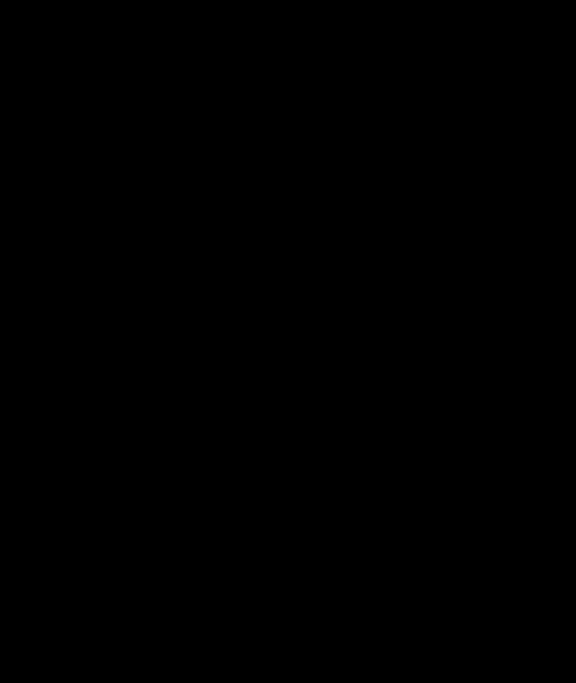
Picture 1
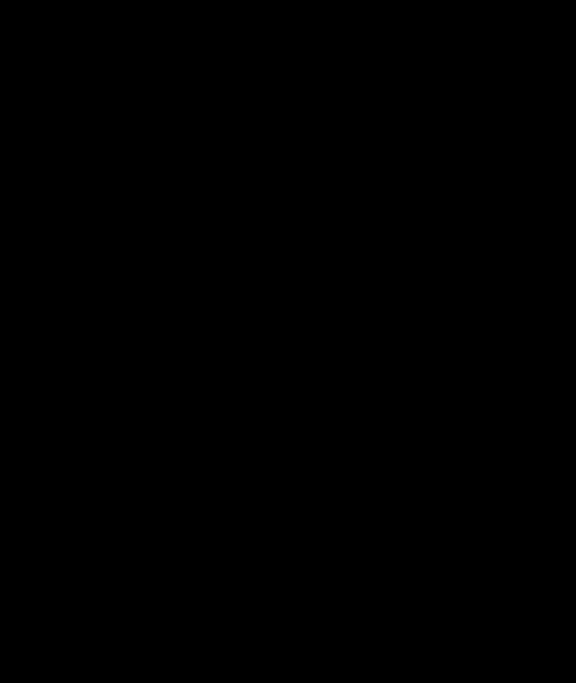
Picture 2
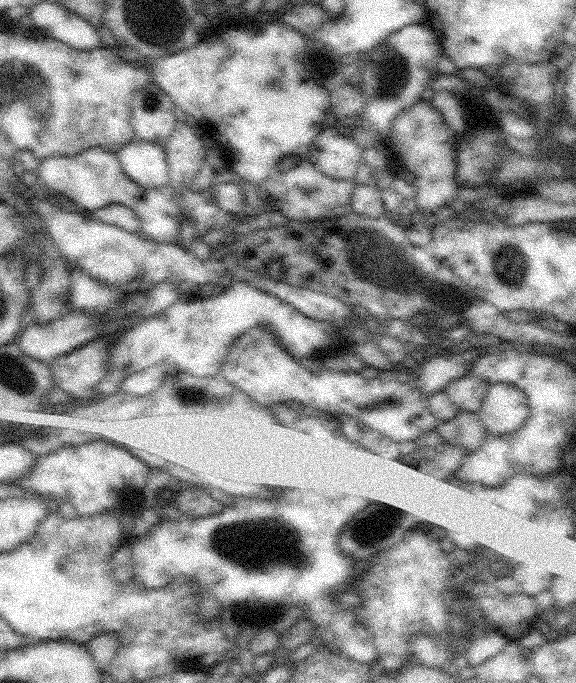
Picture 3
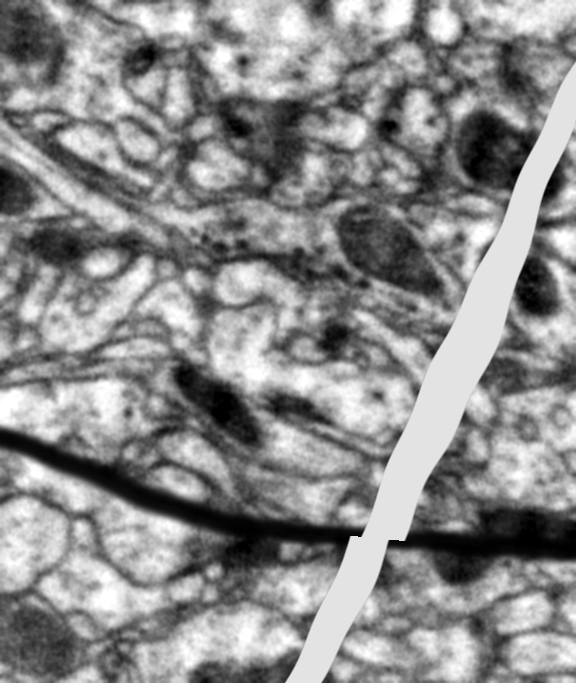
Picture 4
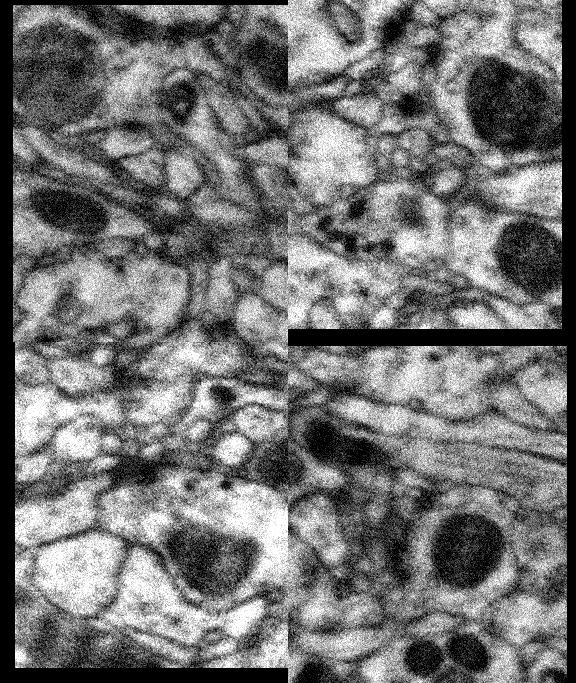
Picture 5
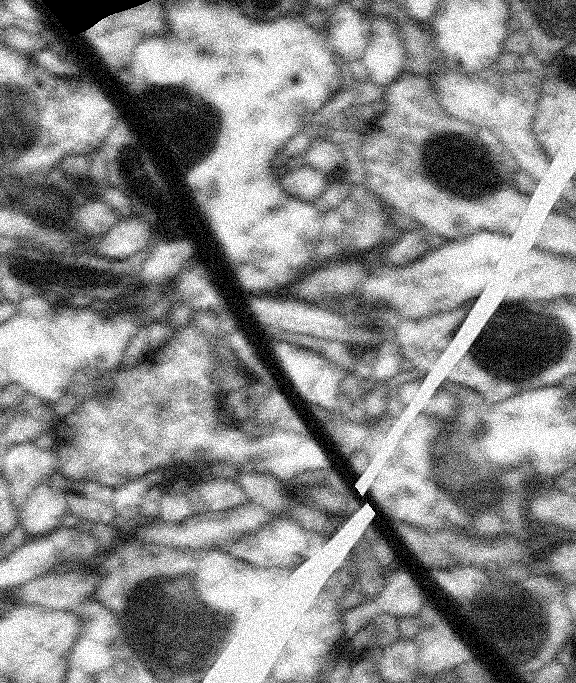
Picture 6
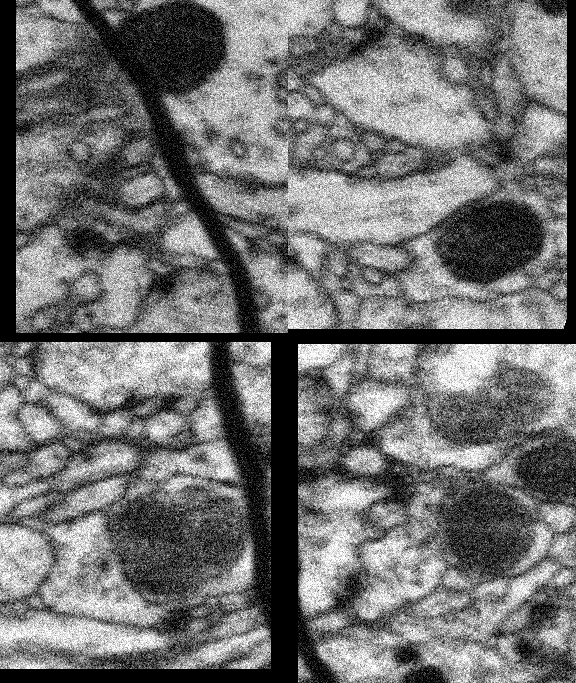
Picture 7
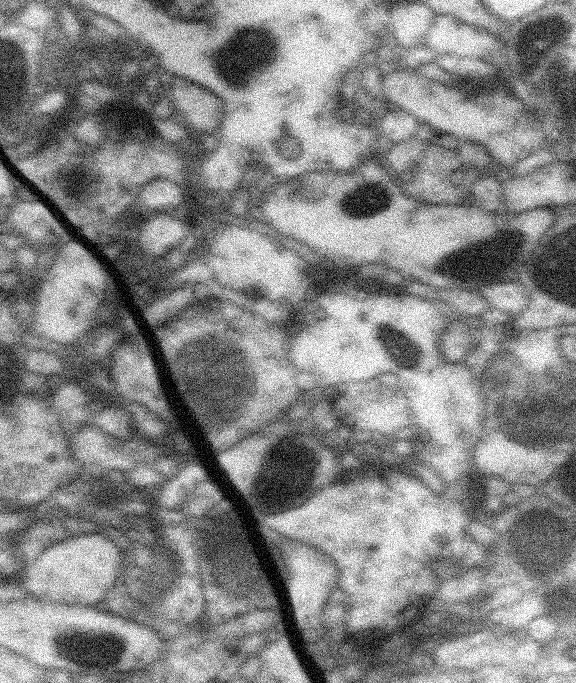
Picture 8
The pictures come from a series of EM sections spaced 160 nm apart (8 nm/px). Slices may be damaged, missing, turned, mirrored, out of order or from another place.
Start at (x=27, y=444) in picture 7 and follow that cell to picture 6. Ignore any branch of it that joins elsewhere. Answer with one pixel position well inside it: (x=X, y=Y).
(x=25, y=466)

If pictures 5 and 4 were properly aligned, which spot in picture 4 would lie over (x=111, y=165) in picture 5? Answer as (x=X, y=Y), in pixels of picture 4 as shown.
(x=68, y=146)

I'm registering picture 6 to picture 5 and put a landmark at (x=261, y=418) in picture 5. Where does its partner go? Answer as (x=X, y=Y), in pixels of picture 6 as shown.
(x=212, y=486)

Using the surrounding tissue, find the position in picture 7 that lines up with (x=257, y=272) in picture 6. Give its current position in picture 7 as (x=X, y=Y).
(x=273, y=186)

